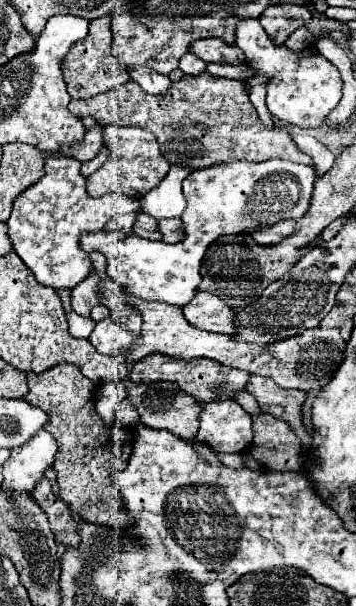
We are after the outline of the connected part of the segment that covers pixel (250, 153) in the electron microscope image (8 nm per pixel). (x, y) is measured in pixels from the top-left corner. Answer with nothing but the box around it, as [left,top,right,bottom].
[68,72,314,170]

